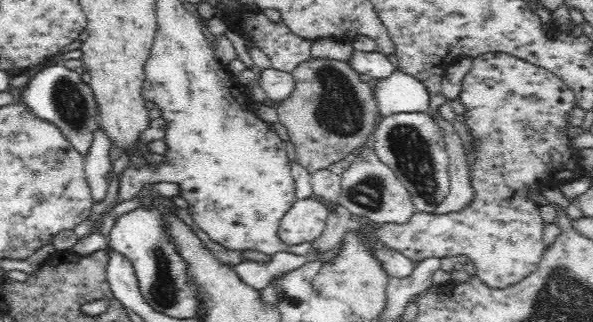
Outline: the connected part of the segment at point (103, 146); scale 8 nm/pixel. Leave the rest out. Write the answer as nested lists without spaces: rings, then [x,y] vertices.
[[[97,128],[97,131],[93,132],[89,149],[85,152],[83,160],[83,177],[94,201],[97,201],[95,197],[99,197],[101,201],[103,199],[101,195],[107,195],[105,183],[112,169],[110,152],[109,139],[101,129]]]

